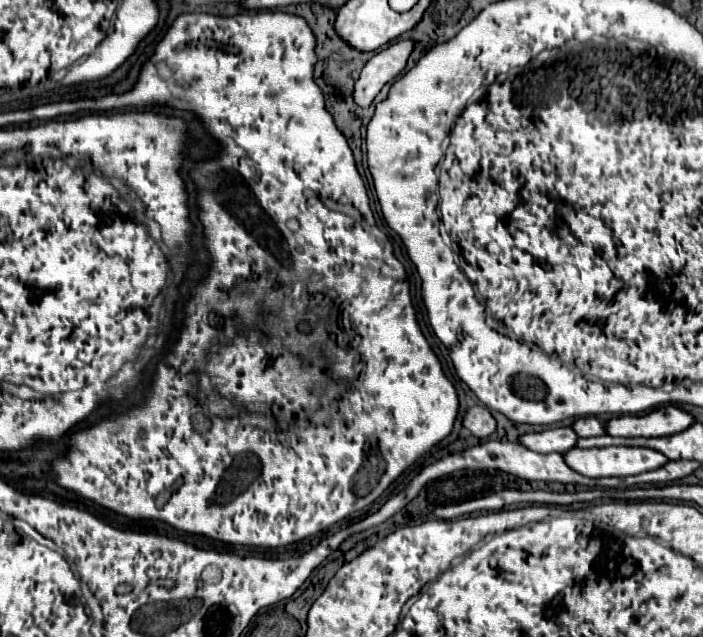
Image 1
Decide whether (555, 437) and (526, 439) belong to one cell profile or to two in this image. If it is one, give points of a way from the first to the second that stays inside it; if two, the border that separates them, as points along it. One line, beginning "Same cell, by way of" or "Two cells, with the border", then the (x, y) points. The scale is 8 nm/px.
Same cell, by way of (540, 438)

